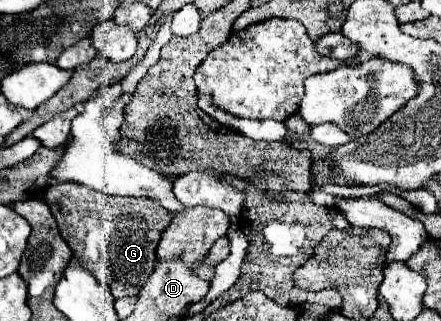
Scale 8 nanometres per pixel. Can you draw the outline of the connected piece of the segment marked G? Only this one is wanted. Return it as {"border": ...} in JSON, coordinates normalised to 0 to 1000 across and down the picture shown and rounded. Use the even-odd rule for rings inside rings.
{"border":[[[136,570],[109,583],[100,595],[100,626],[127,676],[136,726],[163,788],[227,882],[249,894],[259,931],[313,919],[345,850],[354,763],[390,670],[354,626],[317,614],[259,614],[181,570]]]}

